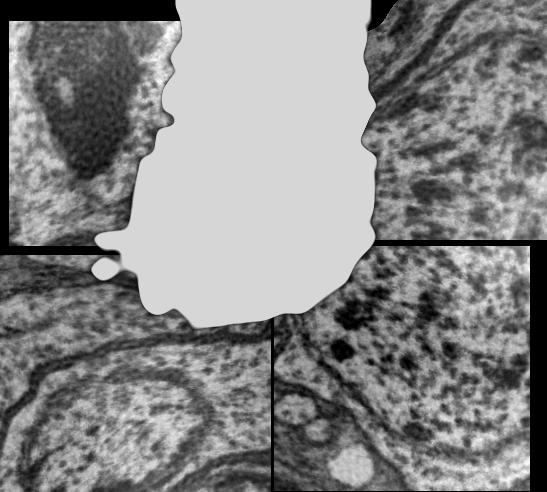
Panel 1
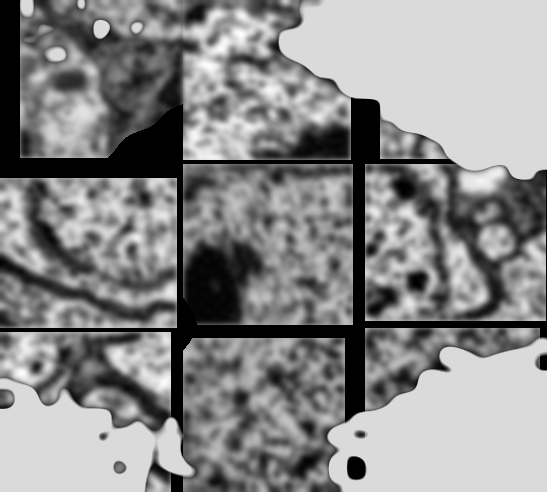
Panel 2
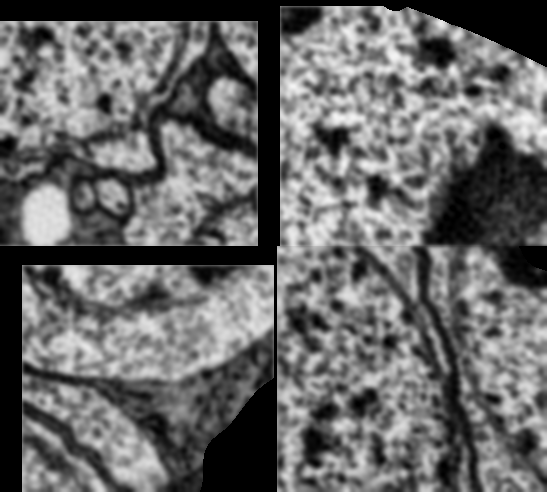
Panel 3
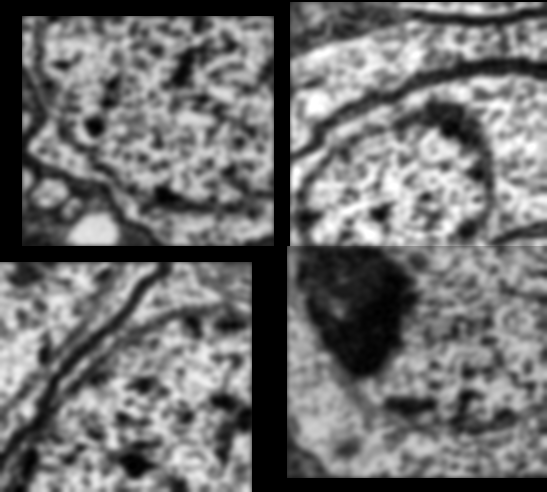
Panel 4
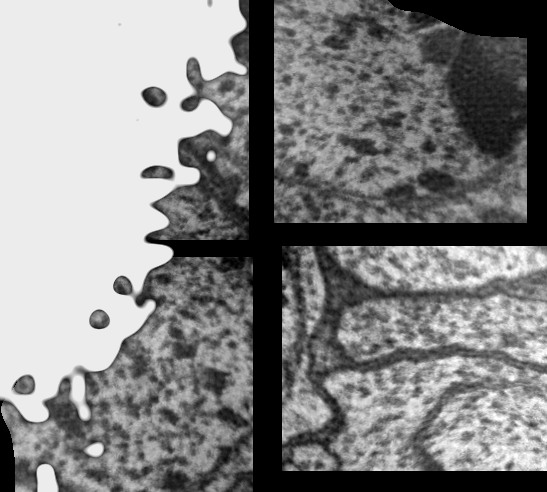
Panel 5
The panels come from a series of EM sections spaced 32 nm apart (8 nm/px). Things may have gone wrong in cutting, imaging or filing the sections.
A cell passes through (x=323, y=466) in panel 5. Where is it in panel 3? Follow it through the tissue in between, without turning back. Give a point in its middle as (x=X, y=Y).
(x=114, y=197)

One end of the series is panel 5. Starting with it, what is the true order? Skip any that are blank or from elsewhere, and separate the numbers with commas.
5, 1, 2, 4, 3

